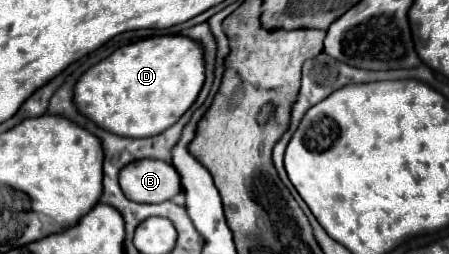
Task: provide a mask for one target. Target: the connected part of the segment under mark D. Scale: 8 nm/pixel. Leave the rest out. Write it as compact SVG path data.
M161 35L131 43L113 51L107 59L93 65L75 85L75 105L77 109L93 119L99 127L113 131L115 135L157 135L171 127L197 99L205 81L205 59L203 45L195 39L183 35Z

